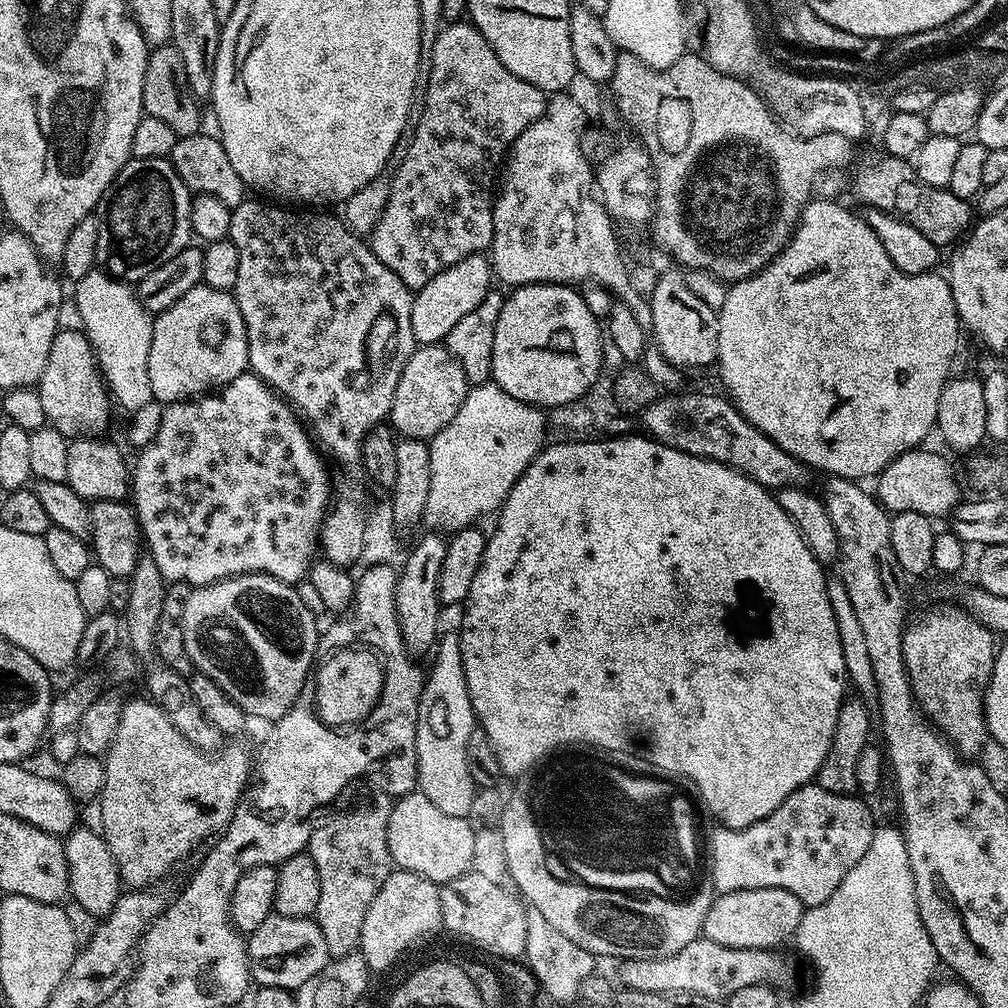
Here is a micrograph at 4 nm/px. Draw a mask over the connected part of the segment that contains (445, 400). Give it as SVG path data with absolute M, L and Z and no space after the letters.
M443 343L419 345L406 362L402 378L398 378L398 390L394 390L394 402L388 415L392 431L406 440L431 441L438 430L458 414L458 406L462 406L469 387L459 360L448 353Z

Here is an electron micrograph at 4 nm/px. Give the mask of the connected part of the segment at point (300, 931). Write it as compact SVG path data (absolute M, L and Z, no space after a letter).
M271 915L258 926L258 930L250 933L246 940L248 946L248 968L252 972L252 980L260 986L278 986L295 990L301 988L314 974L318 974L329 962L329 954L326 950L326 938L322 938L322 930L312 918L282 918Z

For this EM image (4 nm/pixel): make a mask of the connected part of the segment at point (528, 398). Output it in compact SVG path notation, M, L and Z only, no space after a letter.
M528 284L524 287L517 287L515 291L505 299L502 310L498 314L498 322L494 326L494 354L492 355L492 380L506 394L518 398L527 404L535 404L541 410L551 410L560 407L562 404L572 404L579 396L585 396L592 385L600 379L604 364L604 344L600 341L600 332L602 336L601 321L594 314L590 314L590 306L586 306L583 295L575 287L566 284Z

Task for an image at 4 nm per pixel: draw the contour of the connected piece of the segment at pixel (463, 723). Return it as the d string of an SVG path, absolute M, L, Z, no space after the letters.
M447 634L439 637L438 643L434 649L434 657L436 661L432 664L432 669L429 667L426 672L424 689L422 690L422 698L420 699L420 709L418 710L418 730L416 731L416 779L418 781L419 791L426 794L426 798L430 798L430 802L434 802L434 806L438 806L438 810L443 810L445 814L454 814L455 816L467 817L468 811L472 808L472 803L476 800L478 789L476 784L470 778L470 770L466 770L466 742L470 742L470 734L473 728L477 727L476 715L472 713L472 703L470 702L470 694L466 686L466 674L464 673L464 663L462 662L462 646L459 639L452 640Z

